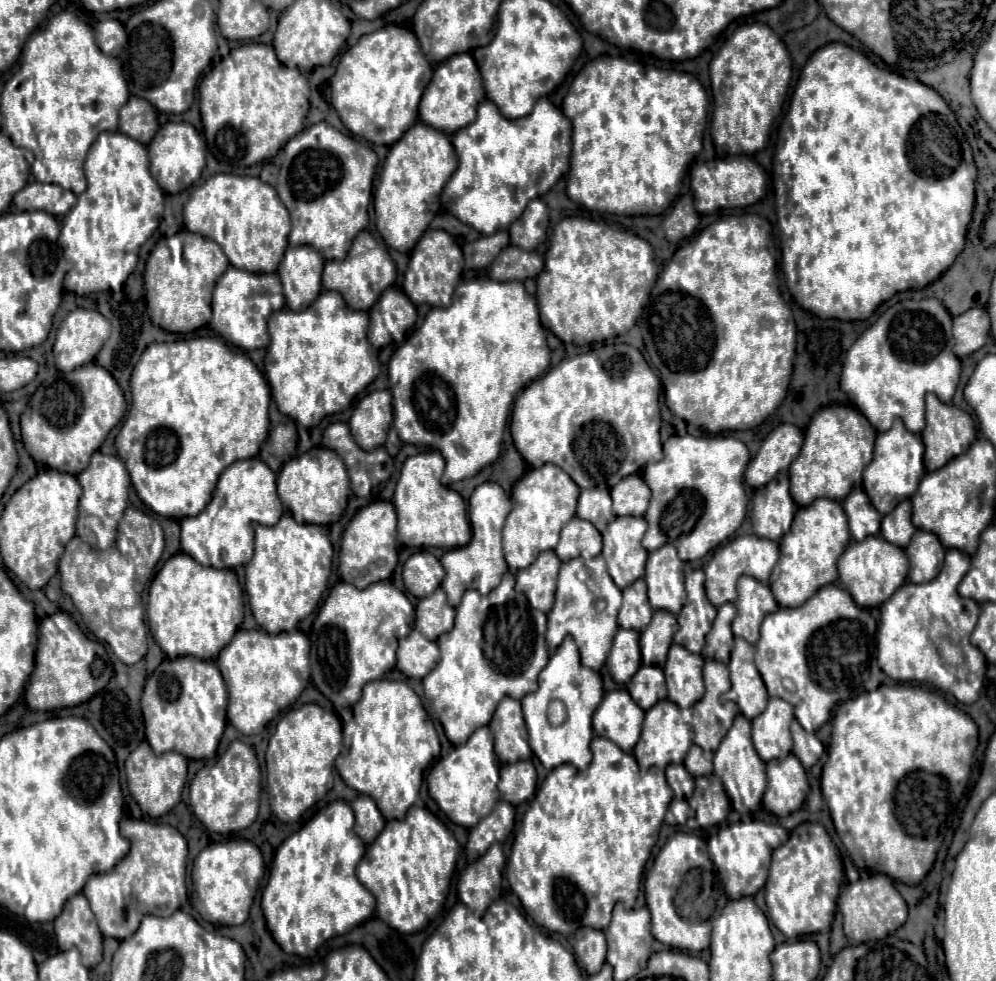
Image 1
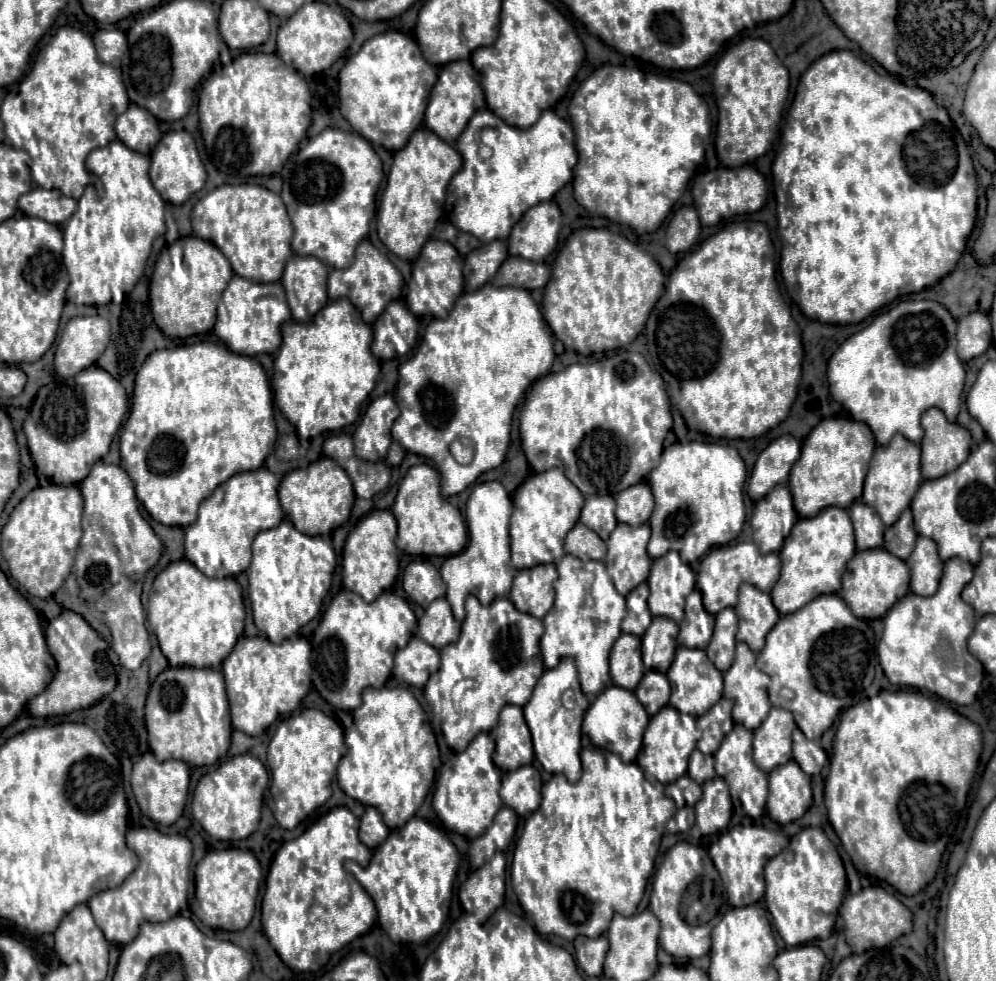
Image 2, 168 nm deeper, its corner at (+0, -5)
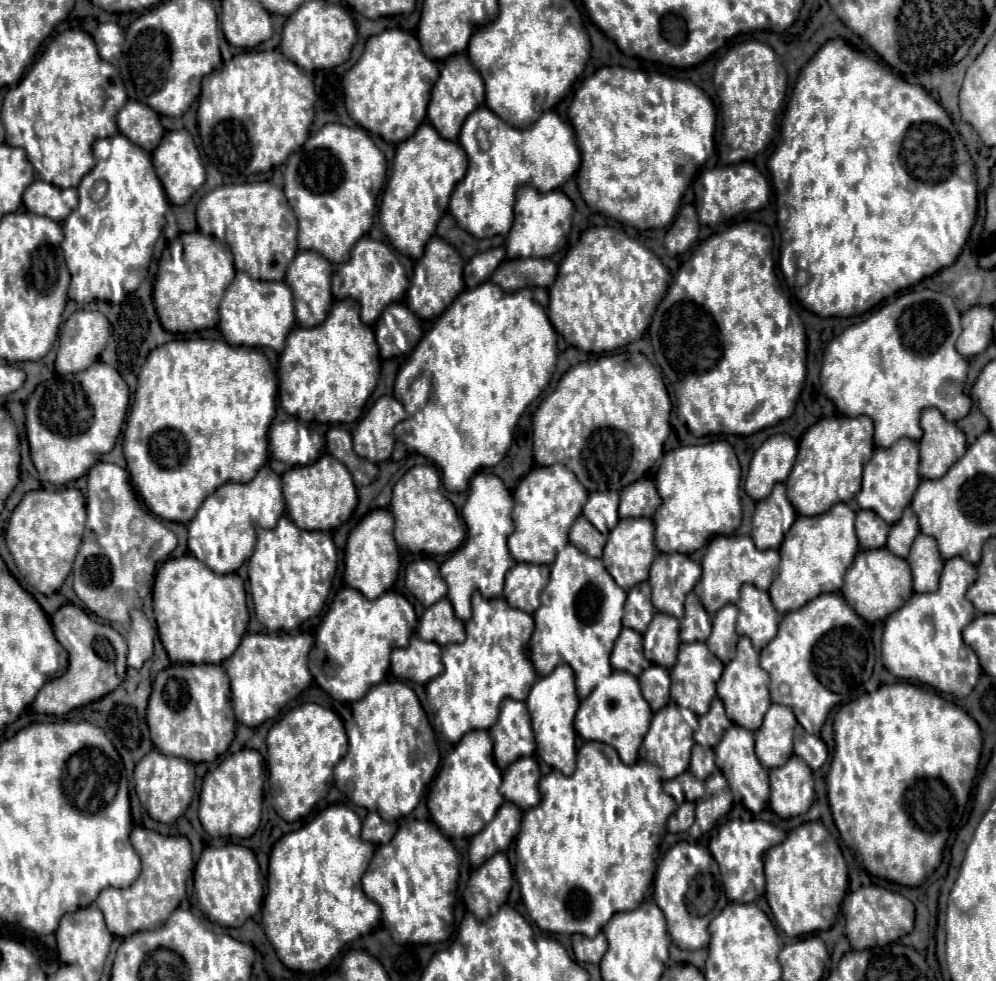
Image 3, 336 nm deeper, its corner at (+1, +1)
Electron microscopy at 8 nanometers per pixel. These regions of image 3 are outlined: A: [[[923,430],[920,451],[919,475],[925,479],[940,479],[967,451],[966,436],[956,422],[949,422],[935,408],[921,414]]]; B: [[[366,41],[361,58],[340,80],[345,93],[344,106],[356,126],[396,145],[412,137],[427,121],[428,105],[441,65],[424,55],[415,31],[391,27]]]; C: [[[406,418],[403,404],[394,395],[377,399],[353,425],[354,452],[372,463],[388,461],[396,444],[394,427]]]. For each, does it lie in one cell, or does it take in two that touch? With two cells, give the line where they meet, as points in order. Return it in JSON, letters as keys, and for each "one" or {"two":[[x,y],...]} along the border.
{"A":"one","B":"one","C":"one"}

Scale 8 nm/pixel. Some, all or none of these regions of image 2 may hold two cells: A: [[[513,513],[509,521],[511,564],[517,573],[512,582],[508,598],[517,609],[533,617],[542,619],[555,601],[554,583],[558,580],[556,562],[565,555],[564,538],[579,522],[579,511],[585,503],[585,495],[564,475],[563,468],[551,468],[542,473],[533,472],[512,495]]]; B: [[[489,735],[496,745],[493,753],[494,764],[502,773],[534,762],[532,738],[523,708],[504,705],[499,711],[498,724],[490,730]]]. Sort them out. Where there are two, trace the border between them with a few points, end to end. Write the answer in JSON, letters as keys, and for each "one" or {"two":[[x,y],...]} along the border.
{"A":{"two":[[555,563],[538,563],[517,570]]},"B":"one"}

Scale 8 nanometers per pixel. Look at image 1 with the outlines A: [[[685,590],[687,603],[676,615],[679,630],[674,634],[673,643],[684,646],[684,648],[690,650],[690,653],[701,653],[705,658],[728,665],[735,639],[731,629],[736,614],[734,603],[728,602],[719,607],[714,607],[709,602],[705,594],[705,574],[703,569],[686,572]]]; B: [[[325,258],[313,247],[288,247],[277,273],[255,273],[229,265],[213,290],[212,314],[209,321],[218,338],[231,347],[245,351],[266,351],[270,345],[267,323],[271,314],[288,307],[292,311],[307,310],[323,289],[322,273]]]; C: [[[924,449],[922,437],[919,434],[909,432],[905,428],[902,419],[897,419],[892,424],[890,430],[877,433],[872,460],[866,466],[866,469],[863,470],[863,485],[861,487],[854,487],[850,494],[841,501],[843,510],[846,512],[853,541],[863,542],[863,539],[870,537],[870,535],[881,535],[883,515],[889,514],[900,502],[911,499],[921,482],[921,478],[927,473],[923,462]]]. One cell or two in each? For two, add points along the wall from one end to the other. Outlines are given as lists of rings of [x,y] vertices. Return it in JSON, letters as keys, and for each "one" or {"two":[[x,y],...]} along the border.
{"A":{"two":[[717,607],[716,615],[704,638],[701,652]]},"B":{"two":[[277,273],[282,290],[286,306]]},"C":{"two":[[862,486],[872,505],[882,515]]}}

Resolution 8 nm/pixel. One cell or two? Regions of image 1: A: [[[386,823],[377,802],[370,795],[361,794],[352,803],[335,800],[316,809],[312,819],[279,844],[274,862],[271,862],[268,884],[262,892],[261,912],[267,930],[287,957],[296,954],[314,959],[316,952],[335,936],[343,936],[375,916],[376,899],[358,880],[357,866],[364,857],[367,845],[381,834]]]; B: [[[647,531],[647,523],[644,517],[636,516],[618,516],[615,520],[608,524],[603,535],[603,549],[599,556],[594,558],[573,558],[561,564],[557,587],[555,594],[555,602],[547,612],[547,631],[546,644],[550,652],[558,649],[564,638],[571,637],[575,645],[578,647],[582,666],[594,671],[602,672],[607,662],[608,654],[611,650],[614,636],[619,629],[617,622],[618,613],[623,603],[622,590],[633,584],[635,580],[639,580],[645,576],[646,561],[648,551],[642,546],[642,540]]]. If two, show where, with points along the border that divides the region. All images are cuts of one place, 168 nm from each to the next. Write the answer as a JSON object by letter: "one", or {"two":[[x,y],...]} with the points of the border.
{"A":{"two":[[349,803],[354,814],[353,829],[367,844]]},"B":{"two":[[602,555],[606,572],[621,590]]}}

